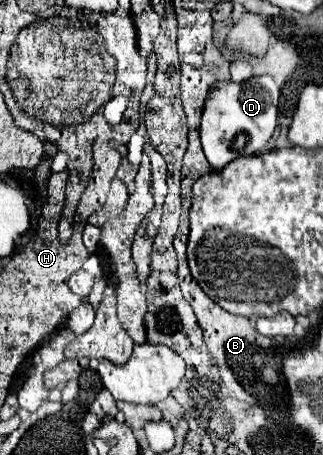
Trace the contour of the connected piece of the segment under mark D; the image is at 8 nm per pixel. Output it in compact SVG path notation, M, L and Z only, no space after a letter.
M269 75L253 77L243 83L221 81L209 95L201 119L201 145L211 167L219 171L237 157L259 153L277 127L277 103L279 87Z

